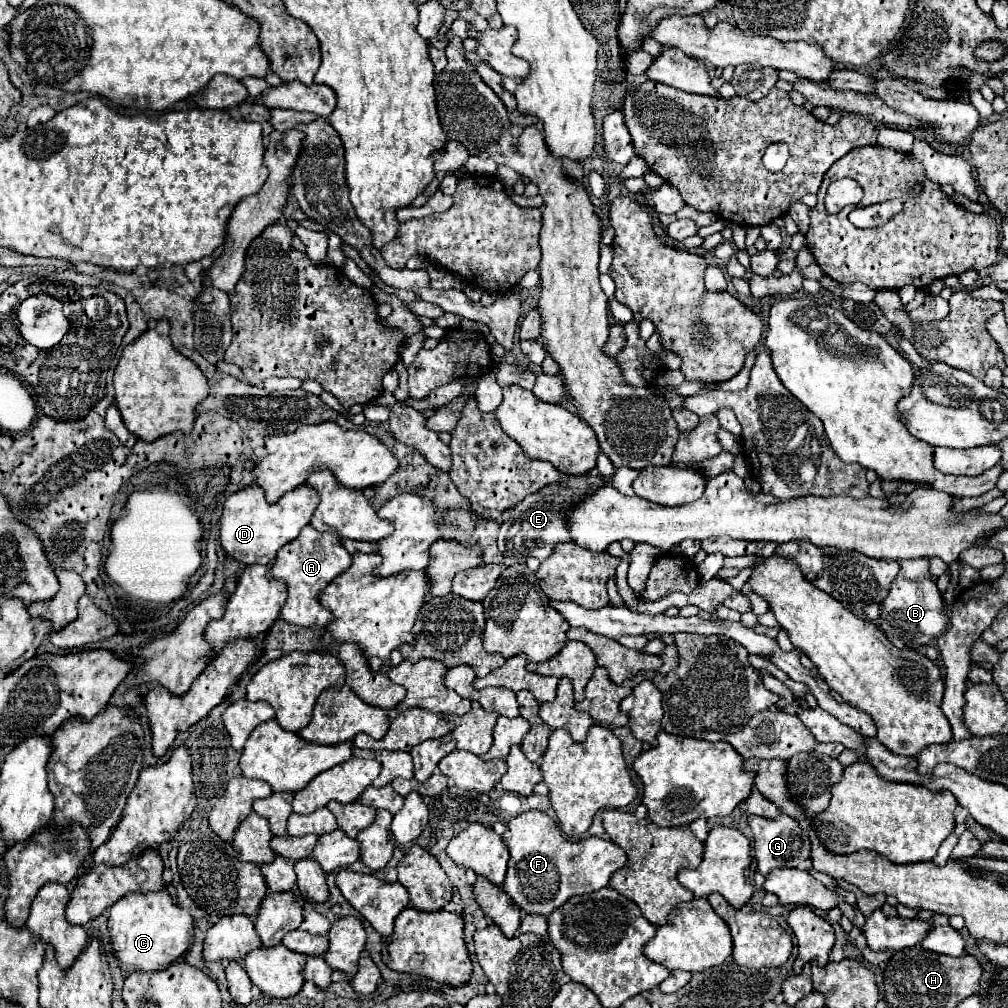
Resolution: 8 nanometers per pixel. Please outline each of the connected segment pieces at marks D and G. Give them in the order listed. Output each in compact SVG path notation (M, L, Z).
M258 483L246 485L240 491L232 493L224 503L220 543L234 559L238 559L244 565L254 563L266 565L282 545L296 539L302 527L310 523L316 505L318 505L318 493L312 487L306 487L306 483L282 495L276 503L266 503L264 491L262 487L258 487Z
M750 815L748 817L752 835L754 835L754 857L758 863L758 871L762 875L768 875L772 869L782 867L798 867L802 861L810 857L810 839L806 831L788 815L778 815L776 819L764 819Z

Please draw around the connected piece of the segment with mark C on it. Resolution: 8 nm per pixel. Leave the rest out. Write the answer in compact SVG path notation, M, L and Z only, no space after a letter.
M166 889L146 895L126 895L108 911L108 933L112 949L124 973L160 971L180 959L192 943L194 921L188 911L178 907Z

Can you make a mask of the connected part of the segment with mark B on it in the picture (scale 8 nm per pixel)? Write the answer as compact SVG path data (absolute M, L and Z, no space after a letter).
M908 559L898 563L900 573L896 575L890 593L880 609L880 627L896 647L916 649L920 645L930 643L932 639L938 639L938 635L946 631L948 621L942 613L942 595L928 573L928 559Z

